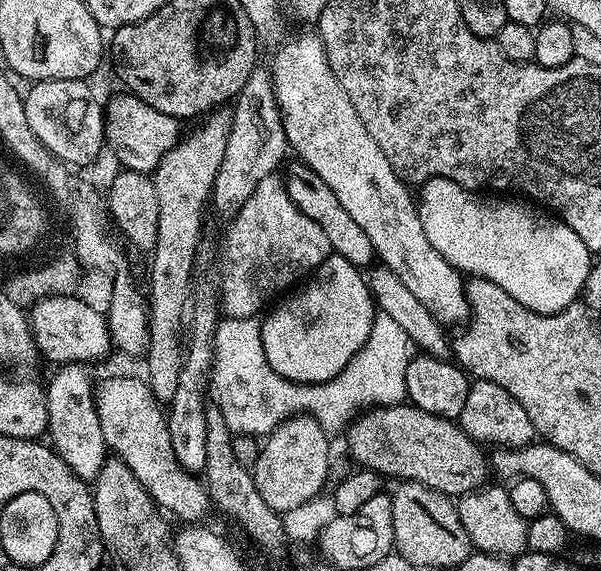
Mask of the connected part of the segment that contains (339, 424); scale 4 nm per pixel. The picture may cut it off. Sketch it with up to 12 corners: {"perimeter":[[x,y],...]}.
{"perimeter":[[378,312],[335,379],[291,387],[281,411],[344,430],[406,400],[413,341]]}

